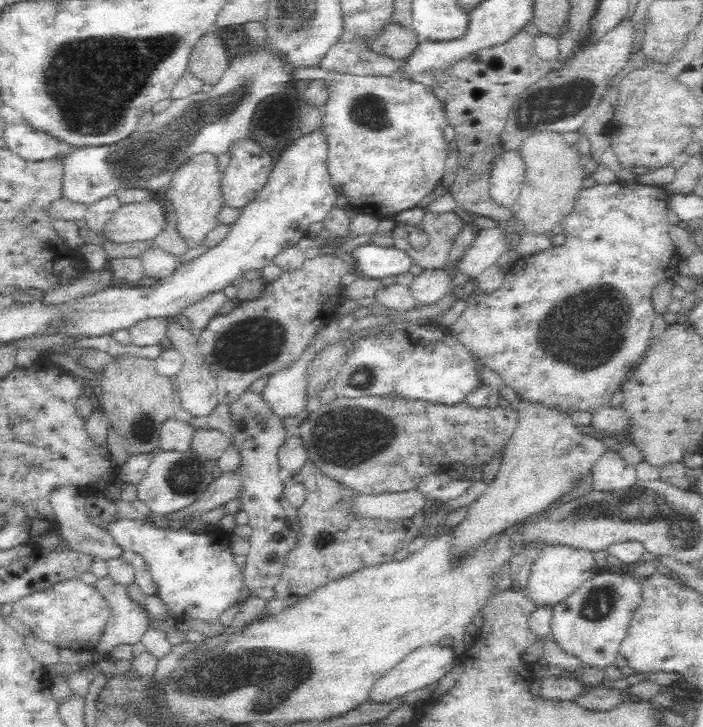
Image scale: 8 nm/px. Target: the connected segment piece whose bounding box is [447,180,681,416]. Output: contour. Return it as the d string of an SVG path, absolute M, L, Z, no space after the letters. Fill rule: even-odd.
M620 181L610 182L607 184L597 184L592 188L583 188L576 202L575 209L565 218L562 224L564 234L567 236L566 242L550 250L537 252L528 257L520 257L514 261L510 268L506 269L506 274L500 287L487 294L476 291L466 300L466 308L460 312L460 316L447 326L447 331L456 335L458 342L461 342L472 354L478 359L481 366L490 367L496 371L502 384L511 386L518 396L526 402L540 404L549 410L556 410L561 414L573 416L586 412L594 414L600 407L607 406L612 394L621 390L623 382L629 378L631 372L639 360L640 356L648 348L652 339L652 325L656 318L657 311L652 304L652 288L657 283L664 280L671 280L678 273L677 265L681 258L677 249L672 245L672 240L668 235L668 194L659 187L644 186L644 184L621 183ZM568 294L568 310L546 310L550 304L558 302Z

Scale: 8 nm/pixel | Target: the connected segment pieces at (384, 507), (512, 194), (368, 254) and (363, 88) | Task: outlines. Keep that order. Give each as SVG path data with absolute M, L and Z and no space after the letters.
M420 487L377 495L361 495L355 500L357 510L364 516L378 518L410 518L418 510L426 509L427 496Z
M520 150L500 154L488 178L492 199L502 205L514 205L525 182L526 169Z
M368 244L356 247L351 253L362 271L361 275L370 278L386 278L410 272L414 259L405 250L394 246L380 247Z
M322 66L314 68L294 68L292 75L296 80L320 80L325 83L328 91L328 98L325 108L322 111L321 130L327 145L327 170L330 177L332 189L337 193L339 203L344 206L356 209L359 213L370 214L377 219L390 218L403 210L416 207L422 198L428 197L437 188L443 178L445 161L447 159L447 148L445 144L444 130L449 125L445 116L444 103L436 96L435 91L428 91L427 86L419 82L418 78L398 78L398 77L381 77L381 76L362 76L355 74L344 74L335 70L326 70Z

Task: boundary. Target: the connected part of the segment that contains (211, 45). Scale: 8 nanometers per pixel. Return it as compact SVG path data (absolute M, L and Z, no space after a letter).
M208 30L192 49L187 70L203 84L214 86L227 68L230 52L224 47L221 39L220 34Z

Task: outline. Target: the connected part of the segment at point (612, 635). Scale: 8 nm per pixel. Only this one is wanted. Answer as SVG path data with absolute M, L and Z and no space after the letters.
M598 569L578 590L553 606L551 639L565 653L582 659L591 668L604 669L615 663L633 611L640 602L640 583L634 577Z

